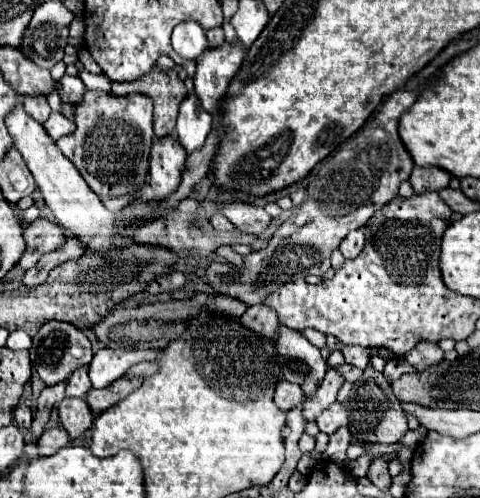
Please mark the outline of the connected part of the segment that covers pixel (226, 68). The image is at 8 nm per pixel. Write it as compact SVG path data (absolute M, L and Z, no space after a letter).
M223 43L219 47L209 47L203 51L203 55L197 57L197 73L193 77L195 81L195 93L205 107L205 111L219 113L219 101L225 95L229 81L237 73L241 61L243 61L245 47L243 43Z

